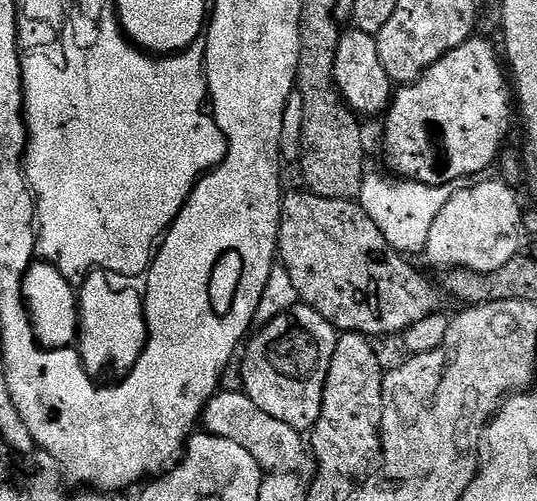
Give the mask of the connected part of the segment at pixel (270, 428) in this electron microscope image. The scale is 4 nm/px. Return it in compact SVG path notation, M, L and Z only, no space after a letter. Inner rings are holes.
M241 390L235 392L219 391L207 402L203 409L200 424L209 435L228 438L228 442L237 442L239 446L244 446L252 458L262 467L263 473L279 472L288 474L289 472L301 473L302 463L308 460L308 448L304 443L303 433L280 422L278 418L272 418L270 414L264 414L252 398L248 398Z

